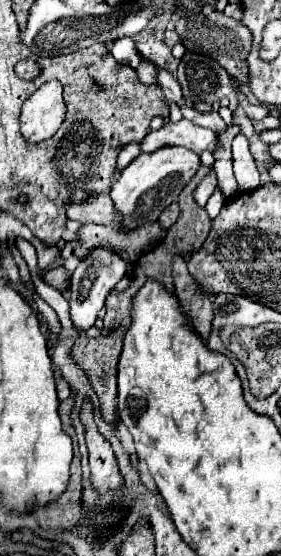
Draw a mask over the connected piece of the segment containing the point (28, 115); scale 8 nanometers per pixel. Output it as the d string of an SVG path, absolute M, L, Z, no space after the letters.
M52 80L40 86L22 106L20 130L28 142L44 142L56 134L66 116L62 84Z

